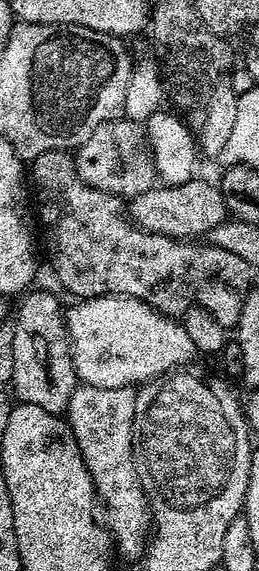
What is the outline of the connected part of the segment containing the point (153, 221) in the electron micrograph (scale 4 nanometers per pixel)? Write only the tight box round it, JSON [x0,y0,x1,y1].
[128,178,228,238]

